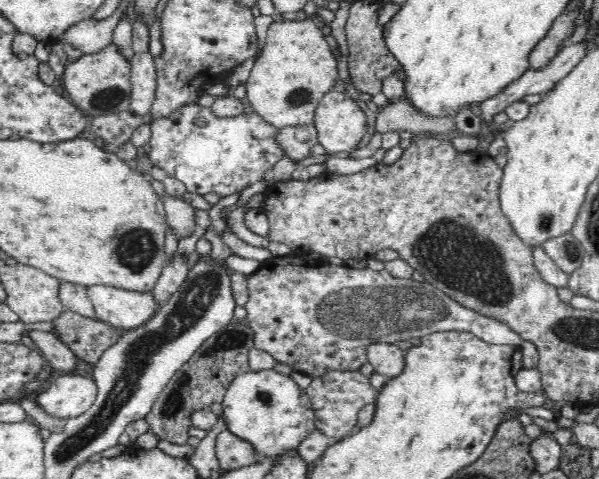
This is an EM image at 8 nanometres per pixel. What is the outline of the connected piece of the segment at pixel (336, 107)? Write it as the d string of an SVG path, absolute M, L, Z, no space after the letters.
M335 88L324 90L324 95L313 109L311 124L316 131L318 143L324 147L326 153L332 155L339 152L353 152L368 133L368 118L362 107L351 94L344 91L340 93Z

